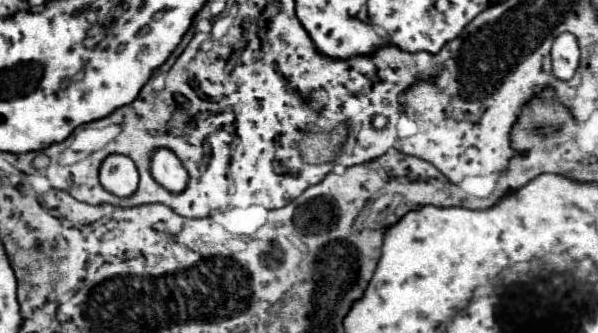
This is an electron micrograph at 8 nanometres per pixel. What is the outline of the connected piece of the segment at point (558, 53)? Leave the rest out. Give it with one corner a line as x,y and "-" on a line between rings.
560,34
552,44
552,74
558,80
570,80
578,68
580,48
574,34

